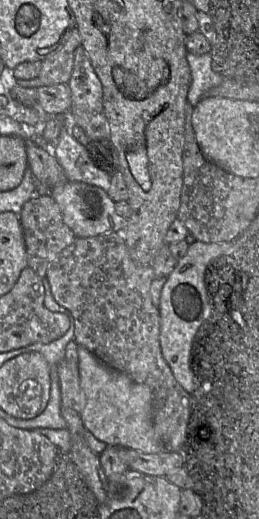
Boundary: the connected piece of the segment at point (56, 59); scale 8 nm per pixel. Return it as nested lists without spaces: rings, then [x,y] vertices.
[[[74,28],[65,42],[42,61],[37,77],[42,86],[67,84],[69,82],[73,70],[75,50],[80,44],[80,34],[77,28]]]

